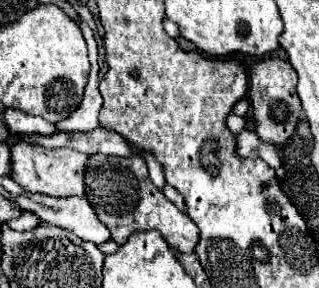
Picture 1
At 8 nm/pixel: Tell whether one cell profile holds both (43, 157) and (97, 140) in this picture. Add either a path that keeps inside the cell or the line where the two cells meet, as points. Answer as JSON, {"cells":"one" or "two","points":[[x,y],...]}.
{"cells":"two","points":[[23,140],[27,141],[28,143],[41,145],[47,148],[71,148],[71,150],[77,150],[77,152],[84,152],[85,154],[90,155]]}

